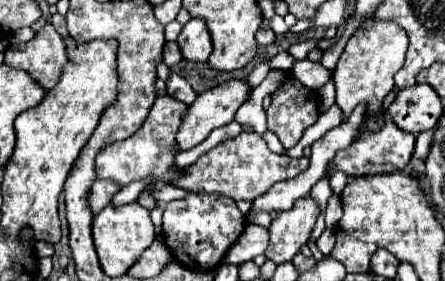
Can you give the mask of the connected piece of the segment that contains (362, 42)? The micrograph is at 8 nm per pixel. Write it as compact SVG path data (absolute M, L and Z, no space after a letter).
M370 22L348 40L332 78L336 84L336 104L342 110L342 120L350 116L354 106L366 106L366 118L358 130L358 136L364 132L376 132L384 124L382 100L394 88L394 74L402 68L406 50L408 36L394 22Z

